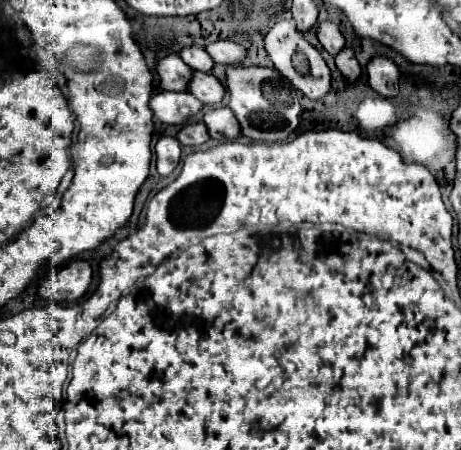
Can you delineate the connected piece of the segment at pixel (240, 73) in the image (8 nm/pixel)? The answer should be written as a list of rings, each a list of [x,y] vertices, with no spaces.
[[[234,67],[226,69],[226,89],[230,93],[228,107],[234,111],[242,135],[252,141],[286,141],[300,123],[300,99],[302,93],[286,81],[272,67]]]

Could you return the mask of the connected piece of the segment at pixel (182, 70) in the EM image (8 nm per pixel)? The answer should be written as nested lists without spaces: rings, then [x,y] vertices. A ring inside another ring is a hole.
[[[176,53],[162,57],[156,63],[156,71],[164,91],[186,91],[186,85],[192,77],[192,69]]]

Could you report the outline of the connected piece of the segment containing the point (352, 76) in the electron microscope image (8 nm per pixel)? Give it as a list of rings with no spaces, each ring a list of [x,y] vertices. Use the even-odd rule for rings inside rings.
[[[344,47],[344,49],[336,55],[336,67],[342,71],[342,75],[344,75],[350,83],[360,77],[360,65],[358,65],[358,61],[356,61],[356,57],[354,57],[354,51],[348,49],[348,47]]]

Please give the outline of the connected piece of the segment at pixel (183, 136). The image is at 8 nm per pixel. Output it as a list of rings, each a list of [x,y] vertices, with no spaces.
[[[198,121],[198,123],[192,123],[192,125],[182,127],[182,129],[176,133],[176,139],[178,139],[182,145],[200,147],[200,145],[204,145],[210,137],[208,137],[206,125],[204,125],[202,121]]]

